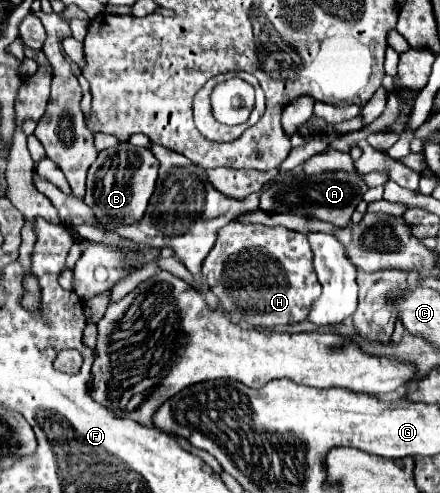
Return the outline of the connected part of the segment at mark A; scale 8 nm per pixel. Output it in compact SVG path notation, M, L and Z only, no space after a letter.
M280 172L276 176L276 180L264 192L260 192L258 210L264 210L268 214L284 212L284 214L312 216L318 220L328 220L338 226L346 226L366 190L368 190L368 186L358 173L324 172L324 174L318 174L312 178L306 174Z

